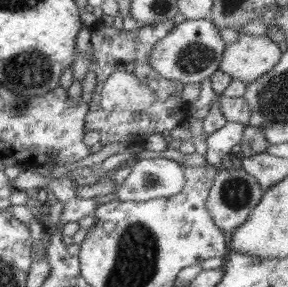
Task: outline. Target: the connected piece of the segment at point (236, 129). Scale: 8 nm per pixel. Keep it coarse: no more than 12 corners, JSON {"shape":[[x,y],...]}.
{"shape":[[226,121],[207,138],[205,158],[221,166],[237,150],[246,125]]}

